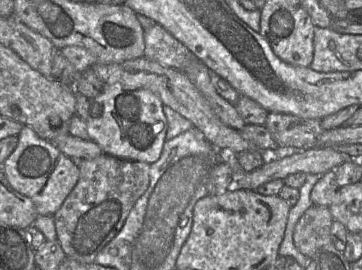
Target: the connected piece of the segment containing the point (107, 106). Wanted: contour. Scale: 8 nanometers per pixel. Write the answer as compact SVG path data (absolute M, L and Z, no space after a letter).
M105 84L102 92L91 100L86 120L89 139L96 142L103 153L152 164L160 158L166 142L167 119L163 107L161 99L148 89L128 90L120 84Z

